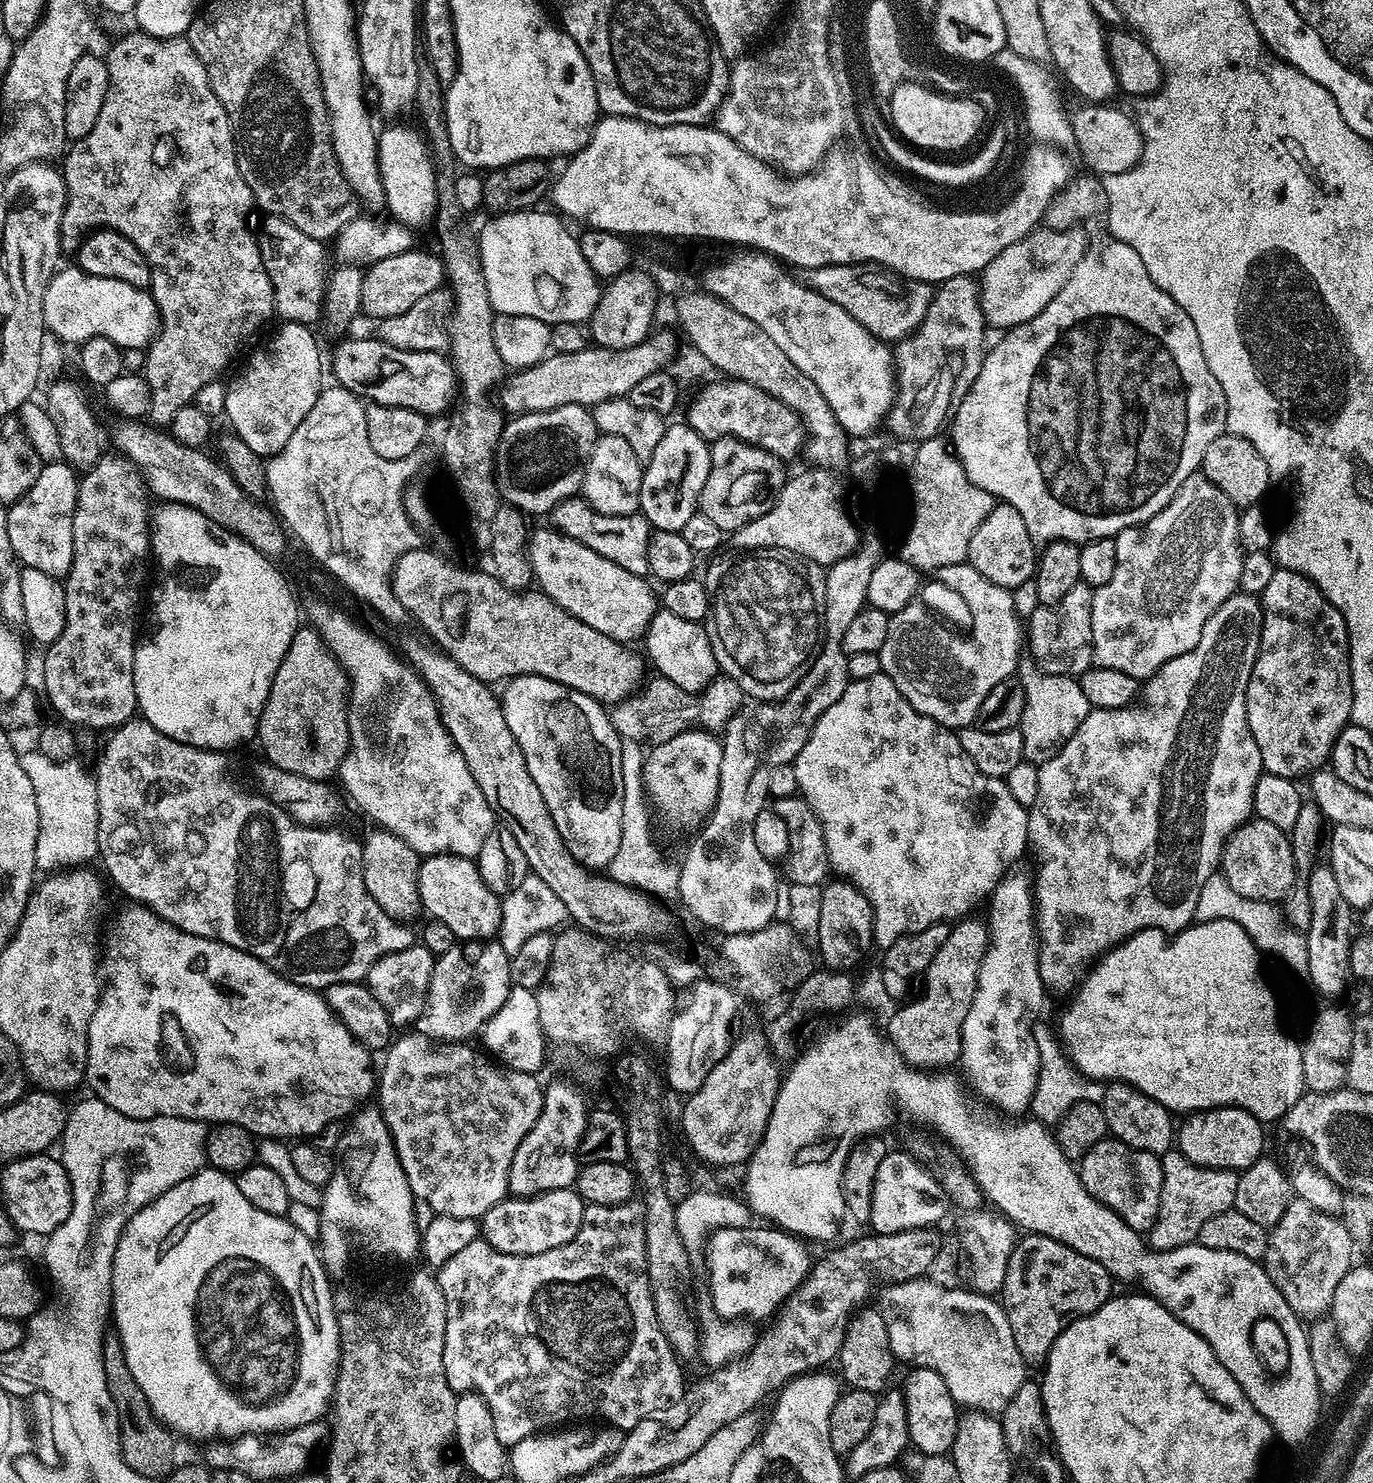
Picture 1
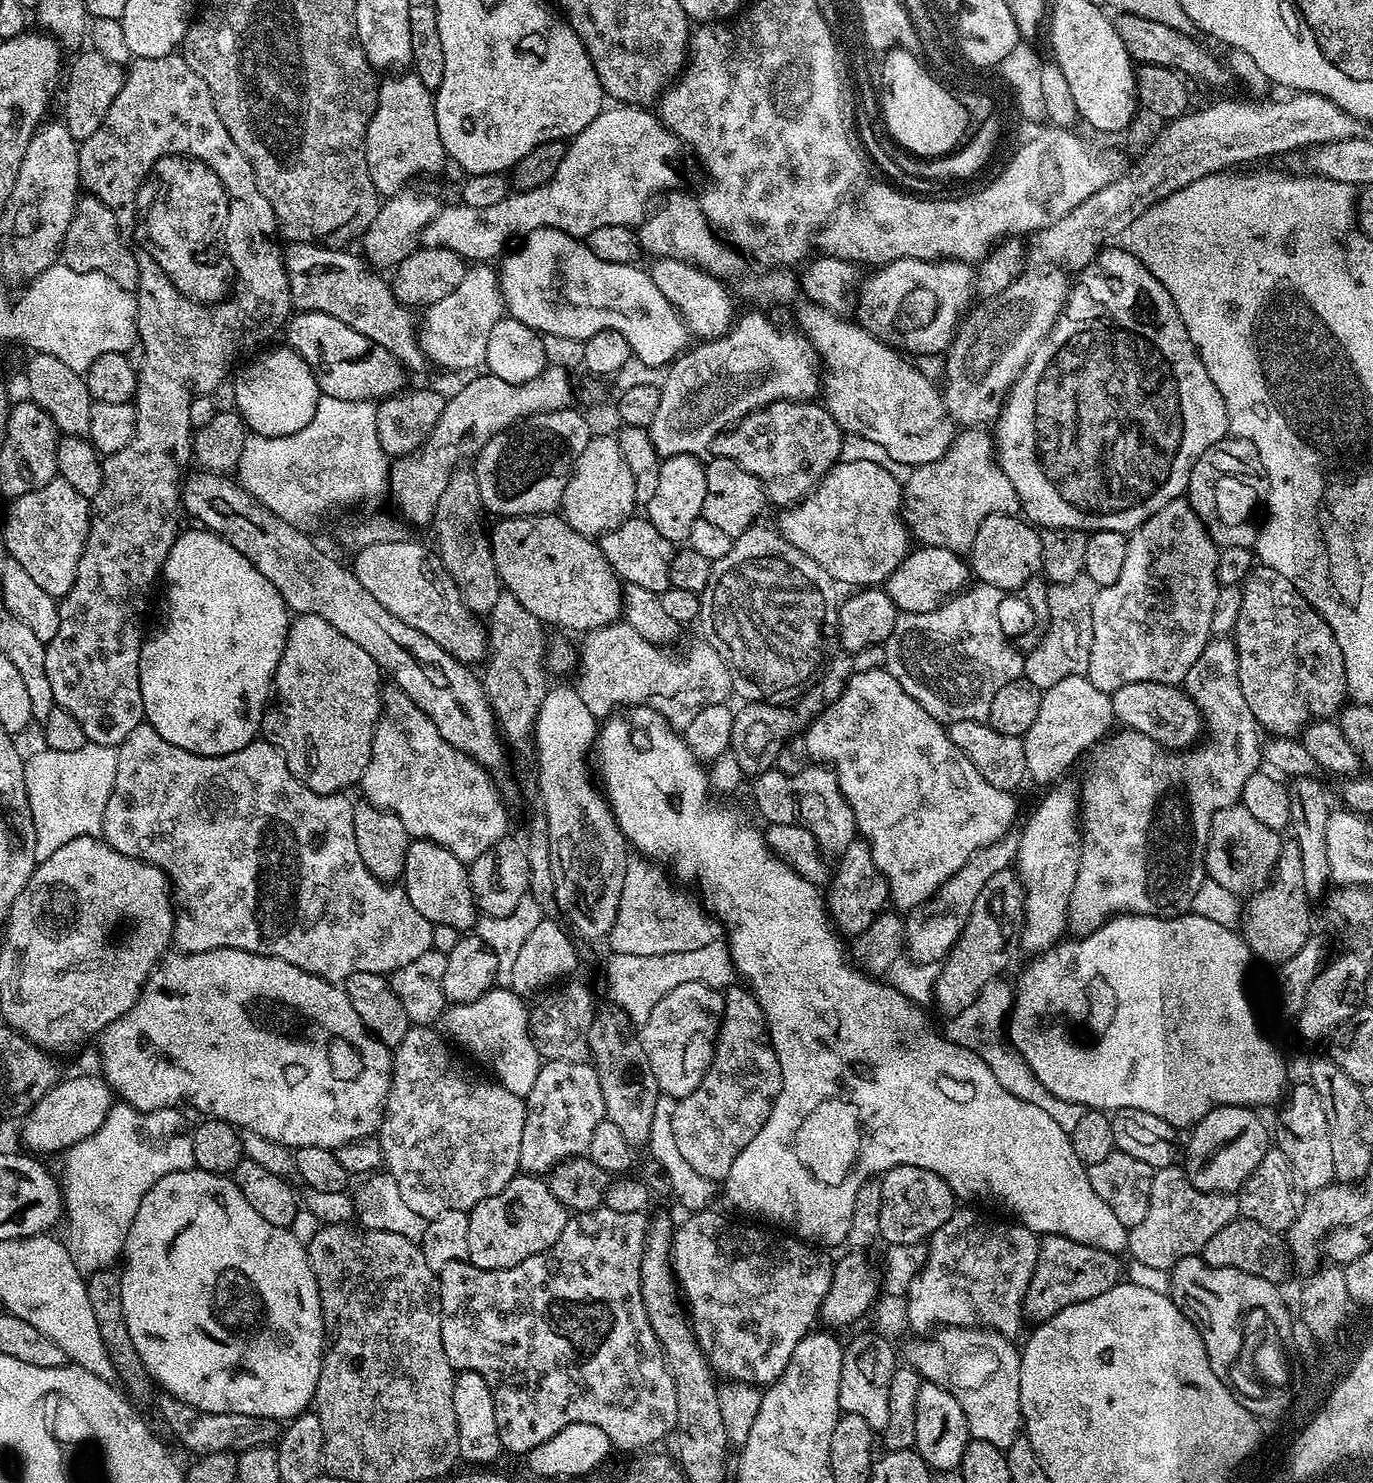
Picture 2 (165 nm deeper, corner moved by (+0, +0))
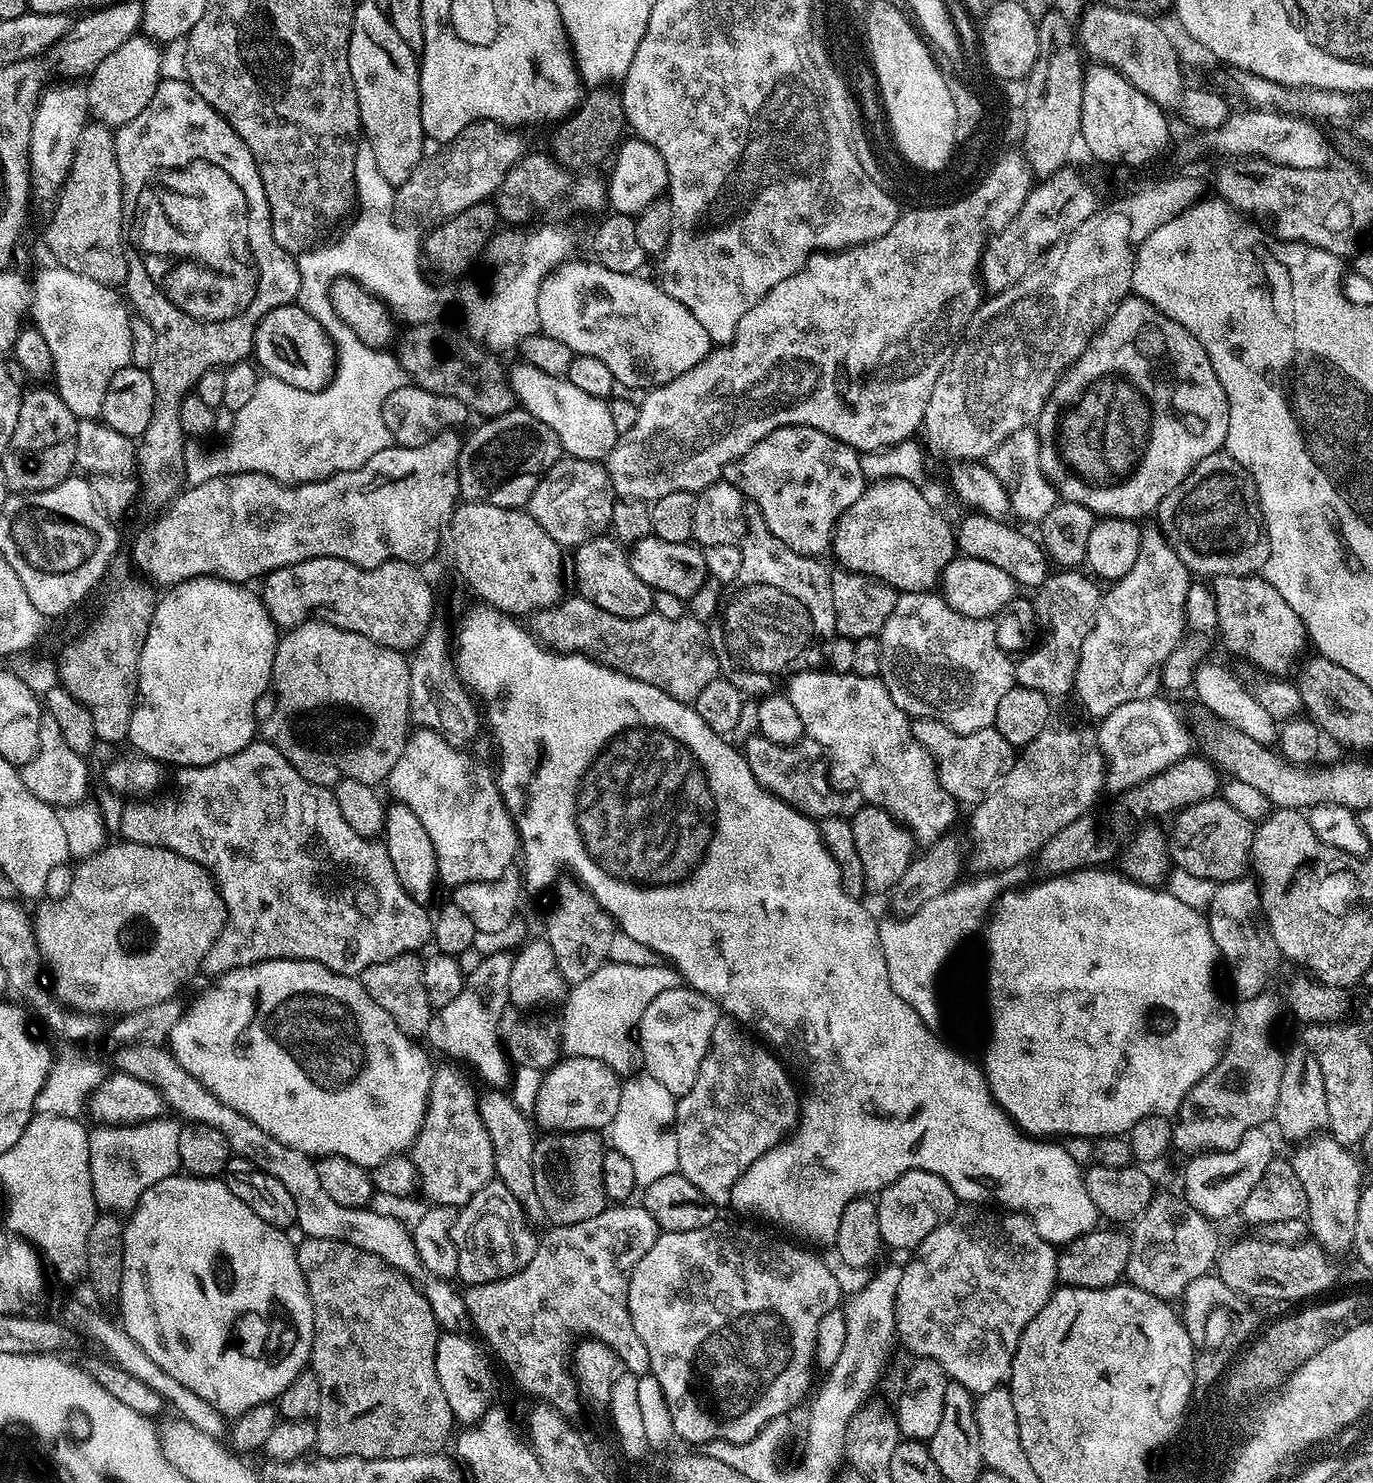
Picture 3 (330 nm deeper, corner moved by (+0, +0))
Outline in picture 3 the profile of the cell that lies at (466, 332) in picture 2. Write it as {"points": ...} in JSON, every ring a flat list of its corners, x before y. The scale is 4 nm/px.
{"points":[[566,225,532,227,508,226,497,231,482,253,480,277,476,284,468,284,460,292,460,308,464,311,467,335,496,354,507,348,515,349,522,338,530,338,540,332,538,290,542,290,544,279,573,255,576,236]]}

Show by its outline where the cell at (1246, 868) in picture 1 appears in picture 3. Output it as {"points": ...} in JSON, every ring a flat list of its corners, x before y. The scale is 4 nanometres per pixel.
{"points":[[1223,798,1203,800,1191,804,1188,808,1181,808,1175,813,1173,820,1176,821,1172,824,1172,832,1170,828,1166,839,1170,860,1175,867,1194,874,1194,878,1206,878,1217,885,1243,877,1249,871,1252,859,1253,821,1242,818,1242,814,1238,814,1238,810,1233,810]]}

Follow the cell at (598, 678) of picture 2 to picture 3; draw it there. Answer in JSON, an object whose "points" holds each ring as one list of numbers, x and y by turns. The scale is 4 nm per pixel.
{"points":[[572,594,572,597,561,599,558,604,551,604,549,608,538,608,531,613,526,620,527,627,533,636,540,641,541,644,558,652,574,652,582,656,590,656,593,660,600,661,601,664,607,664,609,668,617,668,619,672,624,672,628,676,638,678,642,682,646,682,650,686,658,686,658,690,662,690,666,694,670,694,675,700,680,700,684,704,692,704,698,698,698,694,702,694,702,690,706,690,706,686,710,686,712,680,717,679,718,669,716,667,716,655,712,649,712,641,708,638,708,629,705,621,696,620,691,614,685,614,682,618,662,618,656,612,647,612,642,618,618,618,618,614,606,614,606,610,602,610,602,606,594,606,594,602,590,602,584,596]]}

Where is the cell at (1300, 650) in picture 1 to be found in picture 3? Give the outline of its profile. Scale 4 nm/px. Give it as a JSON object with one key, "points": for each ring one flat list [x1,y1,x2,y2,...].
{"points":[[1260,574,1218,576,1211,581,1210,589,1218,606,1218,636,1224,639,1225,646,1234,655,1261,668,1264,671,1261,673,1272,678,1287,677,1292,663,1294,668,1305,655,1306,633,1298,614,1290,610,1282,594,1278,594,1278,590,1274,590,1274,586,1270,586,1268,580]]}

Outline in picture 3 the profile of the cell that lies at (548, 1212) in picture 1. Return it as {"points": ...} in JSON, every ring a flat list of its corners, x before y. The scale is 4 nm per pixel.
{"points":[[493,1178,456,1213,452,1237,458,1250,458,1280,464,1286,471,1286,518,1274,518,1270,526,1267,536,1253,538,1236,532,1233,531,1227,533,1225,510,1190,506,1190,500,1180]]}

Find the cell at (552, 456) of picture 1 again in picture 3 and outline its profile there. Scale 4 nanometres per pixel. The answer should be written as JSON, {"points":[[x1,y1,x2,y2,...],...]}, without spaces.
{"points":[[513,410,480,422,460,445,454,479,460,483,465,501,493,504,503,508,523,509,540,477,549,472,562,458,558,434,534,414]]}

